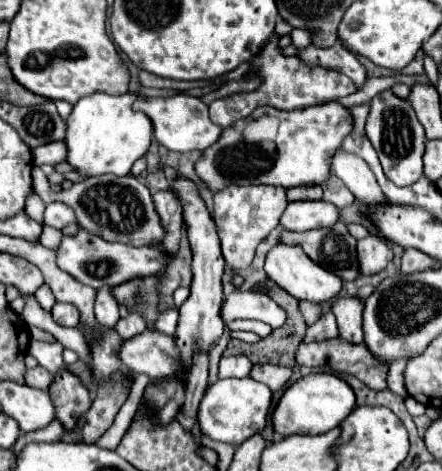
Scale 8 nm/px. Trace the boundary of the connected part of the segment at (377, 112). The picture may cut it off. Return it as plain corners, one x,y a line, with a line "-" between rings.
391,90
377,94
371,100
371,116
367,118
367,136
379,154
385,176
397,186
409,186
423,176
423,152
425,152
425,130
419,124
411,104
397,100

